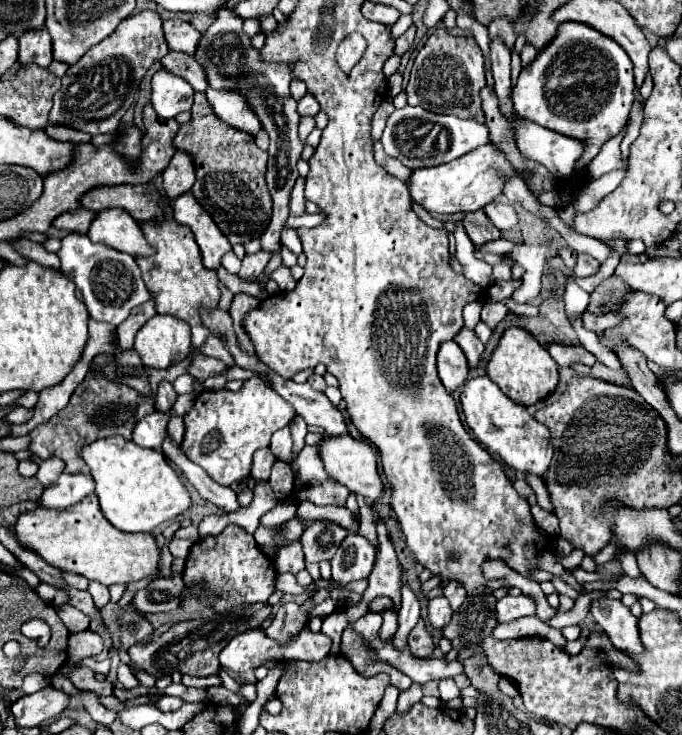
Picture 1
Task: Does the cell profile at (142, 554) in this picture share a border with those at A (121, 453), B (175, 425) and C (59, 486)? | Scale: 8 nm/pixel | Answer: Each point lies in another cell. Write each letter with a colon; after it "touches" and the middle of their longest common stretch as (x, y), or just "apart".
A: touches (114, 525)
B: apart
C: touches (67, 507)

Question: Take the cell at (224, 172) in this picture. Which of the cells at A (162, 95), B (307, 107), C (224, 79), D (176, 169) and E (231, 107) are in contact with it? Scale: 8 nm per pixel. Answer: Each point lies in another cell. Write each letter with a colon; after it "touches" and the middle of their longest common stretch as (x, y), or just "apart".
A: touches (192, 100)
B: apart
C: touches (269, 193)
D: touches (194, 165)
E: touches (222, 119)

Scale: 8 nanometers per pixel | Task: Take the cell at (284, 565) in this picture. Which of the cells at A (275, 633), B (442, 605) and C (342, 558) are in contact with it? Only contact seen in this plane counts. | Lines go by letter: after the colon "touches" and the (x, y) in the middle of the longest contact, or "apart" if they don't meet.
A: apart
B: apart
C: apart

